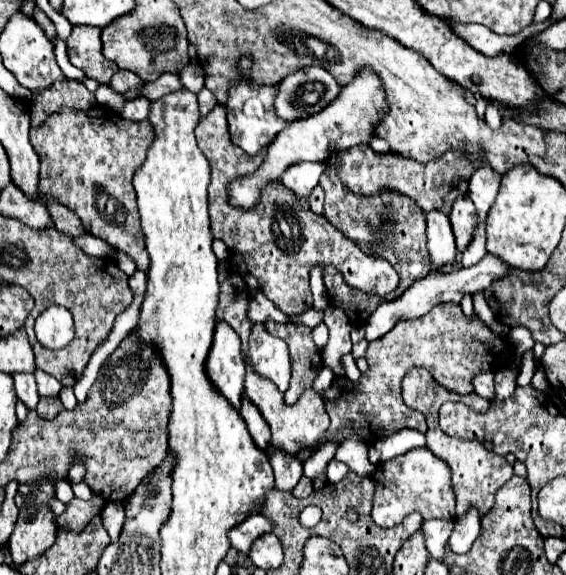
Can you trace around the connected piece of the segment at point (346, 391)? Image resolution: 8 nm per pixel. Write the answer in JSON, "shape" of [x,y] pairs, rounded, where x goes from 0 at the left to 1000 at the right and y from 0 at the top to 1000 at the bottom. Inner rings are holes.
{"shape":[[[779,527],[769,530],[754,548],[737,555],[716,555],[698,565],[694,576],[677,583],[666,593],[655,593],[645,614],[652,631],[652,645],[638,652],[631,666],[606,663],[592,656],[585,673],[567,683],[574,701],[574,715],[585,725],[585,743],[553,781],[532,781],[525,788],[528,802],[539,802],[564,774],[578,767],[606,770],[620,753],[655,753],[659,760],[677,760],[701,753],[708,746],[733,746],[751,755],[754,750],[753,727],[739,715],[726,715],[710,696],[708,664],[719,642],[751,638],[765,652],[765,659],[811,687],[829,687],[836,680],[836,656],[853,645],[878,645],[906,628],[906,600],[892,586],[892,593],[867,576],[850,555],[825,555],[811,530]],[[719,631],[719,635],[716,635]]]}

